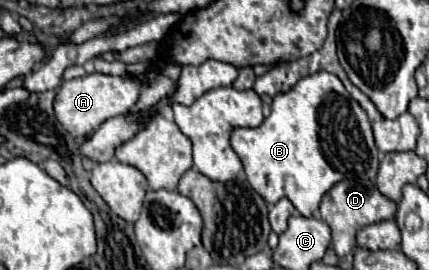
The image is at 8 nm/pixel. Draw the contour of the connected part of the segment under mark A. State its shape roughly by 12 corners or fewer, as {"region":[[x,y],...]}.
{"region":[[129,76],[61,84],[53,110],[75,140],[127,114],[141,90]]}

